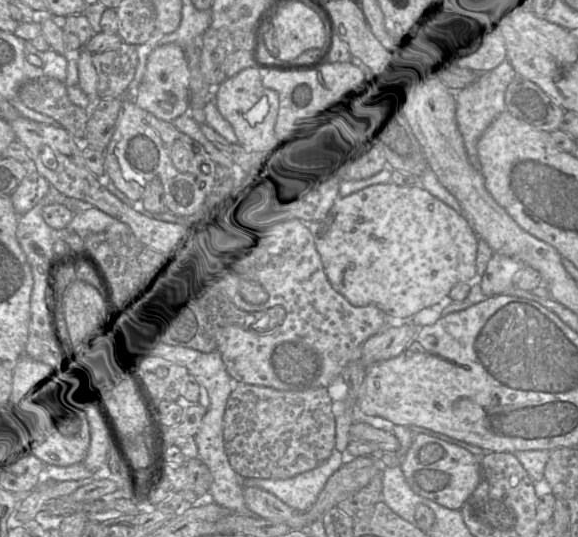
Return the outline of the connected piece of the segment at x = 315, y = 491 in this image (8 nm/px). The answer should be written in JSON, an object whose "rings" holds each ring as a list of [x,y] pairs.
{"rings":[[[335,448],[323,464],[312,470],[288,479],[244,478],[244,487],[258,487],[272,493],[291,508],[305,511],[316,502],[329,477],[342,464],[342,452]]]}

